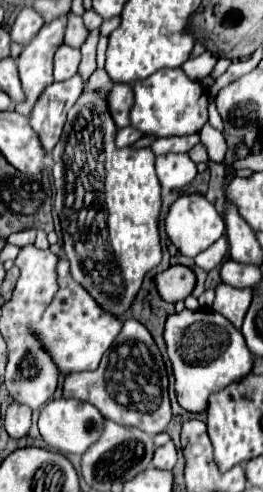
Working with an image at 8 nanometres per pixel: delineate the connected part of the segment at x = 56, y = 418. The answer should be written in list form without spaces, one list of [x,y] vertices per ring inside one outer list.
[[[50,400],[38,418],[38,428],[42,438],[46,440],[46,444],[58,452],[66,452],[66,454],[84,454],[94,442],[98,442],[98,438],[102,436],[104,430],[104,418],[102,414],[98,414],[98,410],[82,400]]]

